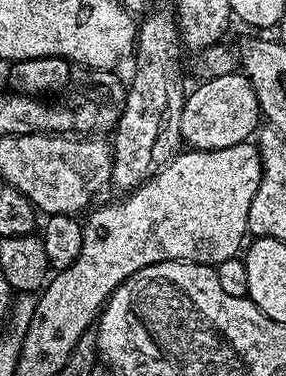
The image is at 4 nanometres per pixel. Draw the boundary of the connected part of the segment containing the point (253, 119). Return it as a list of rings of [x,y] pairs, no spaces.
[[[241,72],[216,76],[197,83],[198,87],[185,95],[183,115],[180,116],[182,141],[192,150],[219,150],[232,144],[249,142],[260,126],[260,111],[256,92]]]

